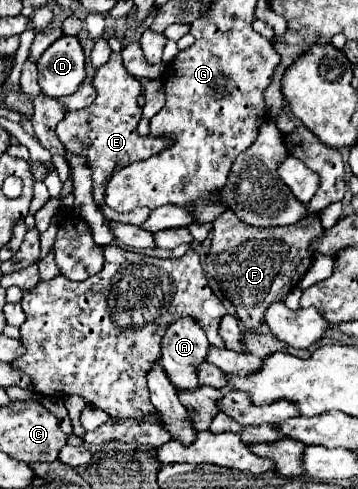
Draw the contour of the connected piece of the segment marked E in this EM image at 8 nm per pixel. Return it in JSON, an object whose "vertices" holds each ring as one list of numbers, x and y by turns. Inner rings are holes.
{"vertices":[[111,52,109,60,97,70,93,86,97,88,97,100,85,110,65,114,65,118,57,126,57,136,69,152,75,152,75,154,81,154,87,158,89,168,93,172,93,198,95,198,97,206,101,206,103,214,109,220,139,226,141,222,147,220,151,210,149,208,137,208,137,210,131,210,127,214,119,214,119,212,111,210,109,206,105,208,105,186,107,186,109,178,117,170,121,170,125,164,133,164,137,160,145,160,145,158,161,152,163,148,171,146,173,138,167,138,167,136,157,138,151,134,149,136,137,134,137,124,141,120,141,106,137,104,137,96,141,94,143,86,137,78,133,78,125,70,119,52]]}

